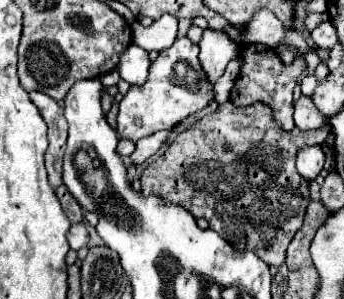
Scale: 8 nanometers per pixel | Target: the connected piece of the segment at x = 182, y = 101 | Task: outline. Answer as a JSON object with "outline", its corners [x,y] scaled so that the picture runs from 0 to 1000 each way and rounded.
{"outline":[[[544,120],[515,127],[509,147],[462,174],[462,194],[439,207],[433,268],[410,288],[381,288],[381,301],[352,334],[352,368],[340,388],[340,441],[352,462],[404,468],[456,435],[485,435],[515,421],[549,381],[578,375],[619,334],[619,288],[596,268],[596,241],[573,194],[573,154]]]}

